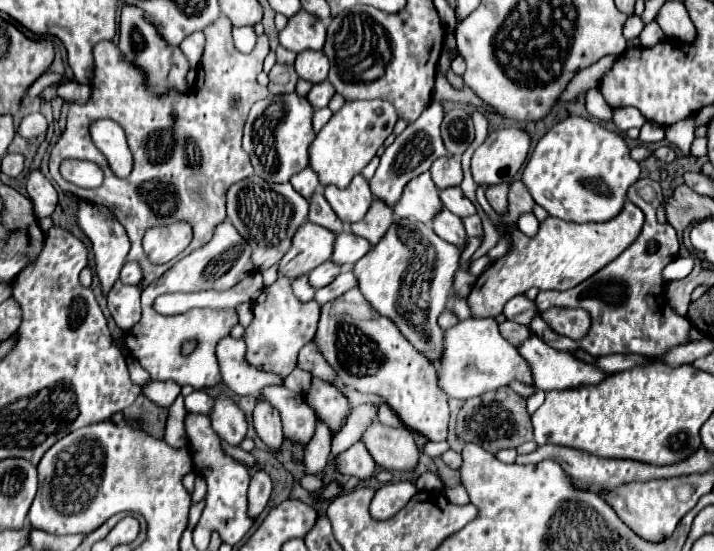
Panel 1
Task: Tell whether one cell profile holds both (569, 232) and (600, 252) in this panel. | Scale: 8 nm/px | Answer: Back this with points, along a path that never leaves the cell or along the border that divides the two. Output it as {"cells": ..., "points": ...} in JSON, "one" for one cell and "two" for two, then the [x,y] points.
{"cells":"one","points":[[589,236]]}

